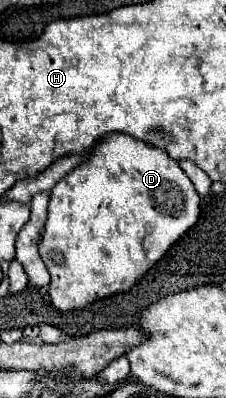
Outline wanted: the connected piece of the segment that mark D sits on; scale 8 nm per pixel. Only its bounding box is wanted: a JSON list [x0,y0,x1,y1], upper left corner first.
[40,135,200,311]

